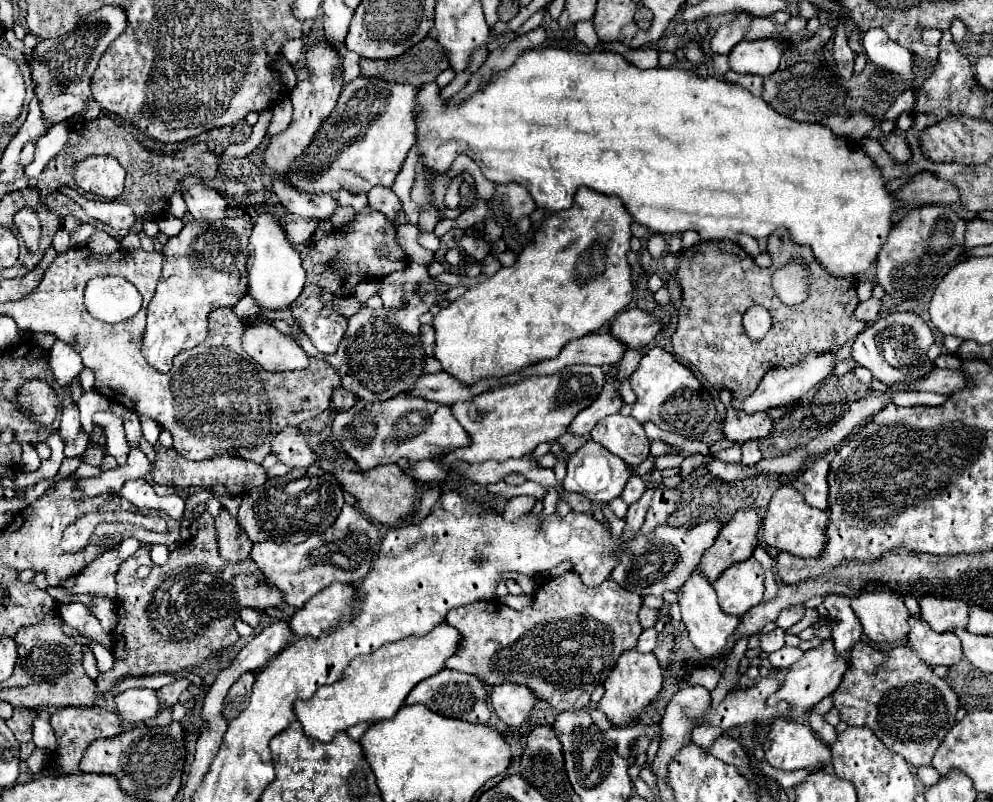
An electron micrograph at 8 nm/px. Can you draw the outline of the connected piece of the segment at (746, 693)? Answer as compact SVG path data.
M762 677L750 687L728 691L726 697L716 707L710 705L710 709L694 725L712 725L726 731L744 723L770 721L776 715L786 715L790 711L786 701L780 701L774 707L766 705L766 699L778 689L780 681L776 677Z

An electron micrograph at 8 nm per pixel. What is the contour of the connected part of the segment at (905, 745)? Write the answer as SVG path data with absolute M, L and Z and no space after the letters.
M858 641L852 647L850 667L832 697L840 721L846 725L870 727L888 749L902 755L914 767L930 765L934 751L956 723L954 715L958 711L958 695L954 689L942 677L936 677L932 667L908 645L898 645L882 653Z

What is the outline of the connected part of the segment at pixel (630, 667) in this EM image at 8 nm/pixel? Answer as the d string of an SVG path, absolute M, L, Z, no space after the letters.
M636 649L624 651L612 669L608 681L604 683L604 697L598 703L598 709L608 715L614 727L632 727L636 725L636 715L660 693L662 689L662 669L654 653L638 653Z

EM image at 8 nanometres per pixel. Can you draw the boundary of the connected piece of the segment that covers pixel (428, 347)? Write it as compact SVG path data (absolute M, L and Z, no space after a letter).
M432 325L420 327L420 341L422 341L426 355L432 355L432 351L434 351L434 329L432 329Z

